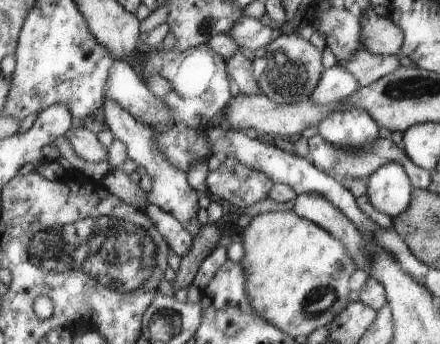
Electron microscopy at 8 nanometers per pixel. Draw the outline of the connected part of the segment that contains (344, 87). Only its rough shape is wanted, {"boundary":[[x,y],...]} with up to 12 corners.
{"boundary":[[347,69],[321,73],[309,101],[337,103],[355,93],[359,81]]}

